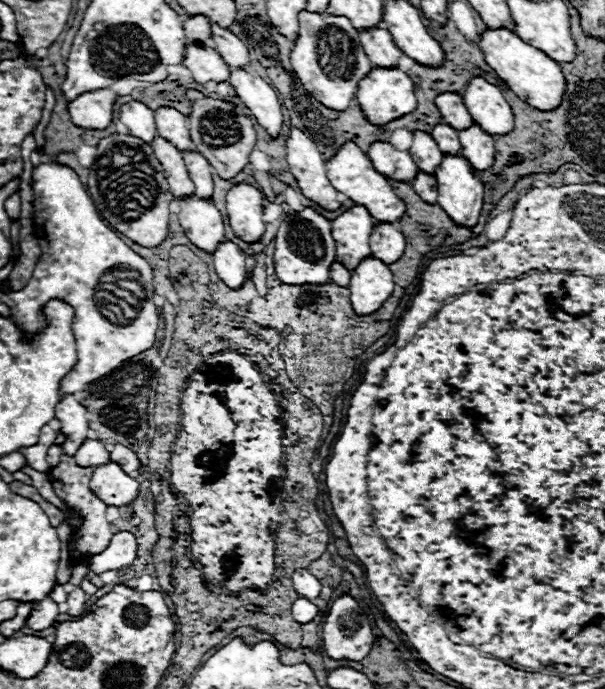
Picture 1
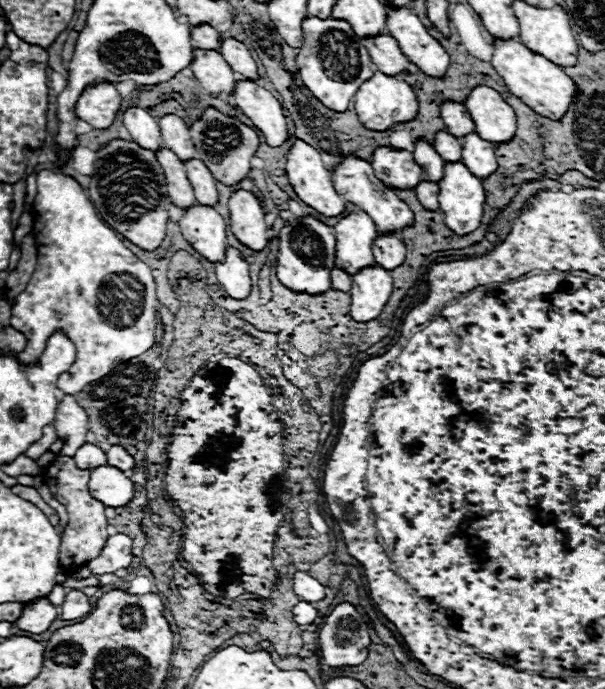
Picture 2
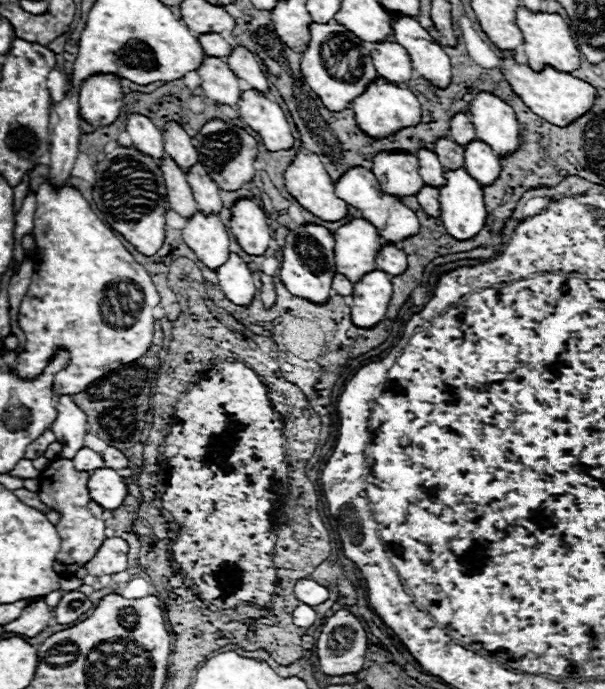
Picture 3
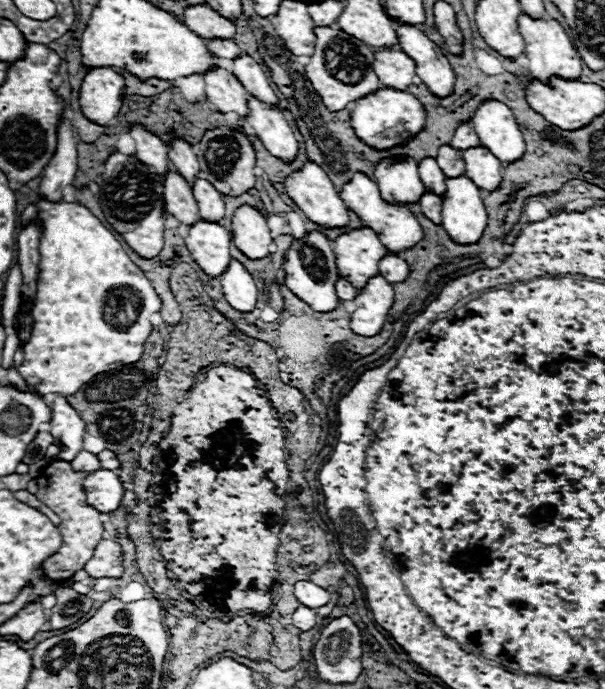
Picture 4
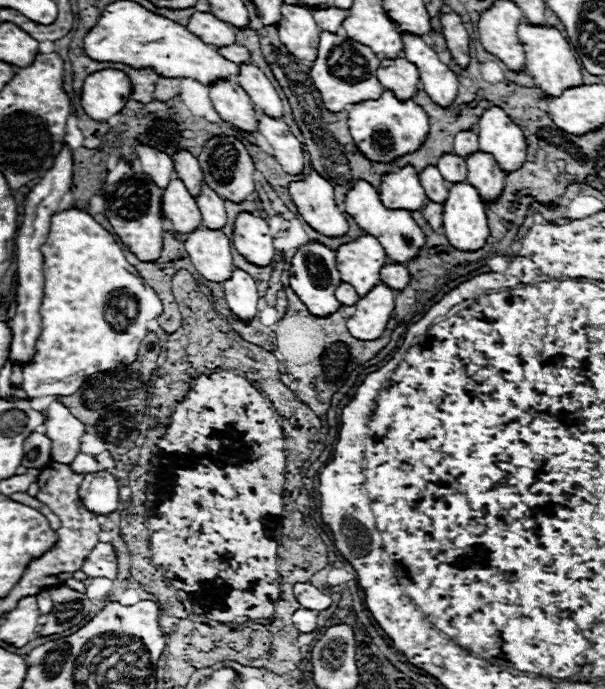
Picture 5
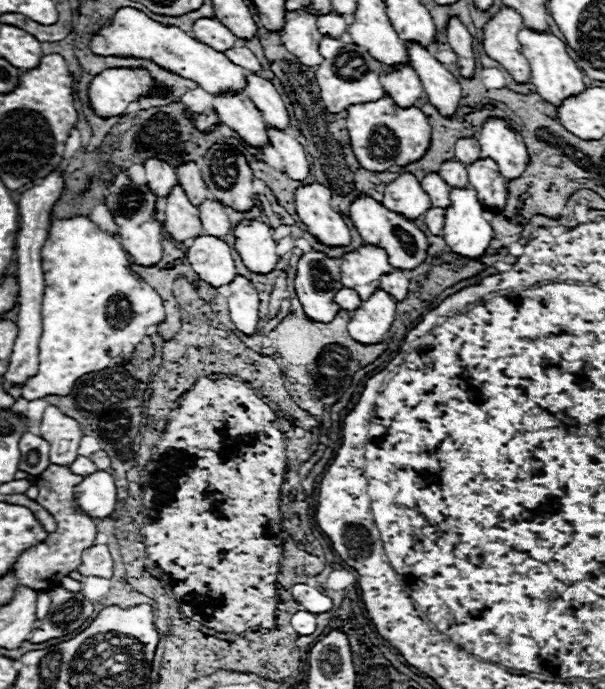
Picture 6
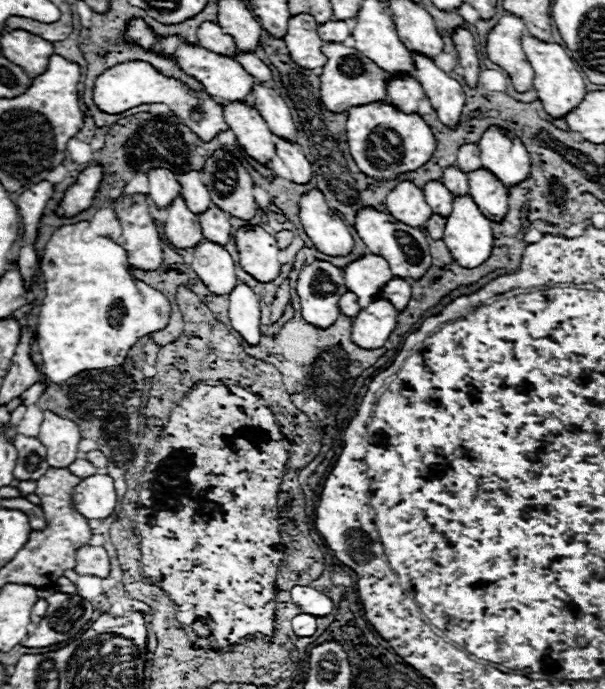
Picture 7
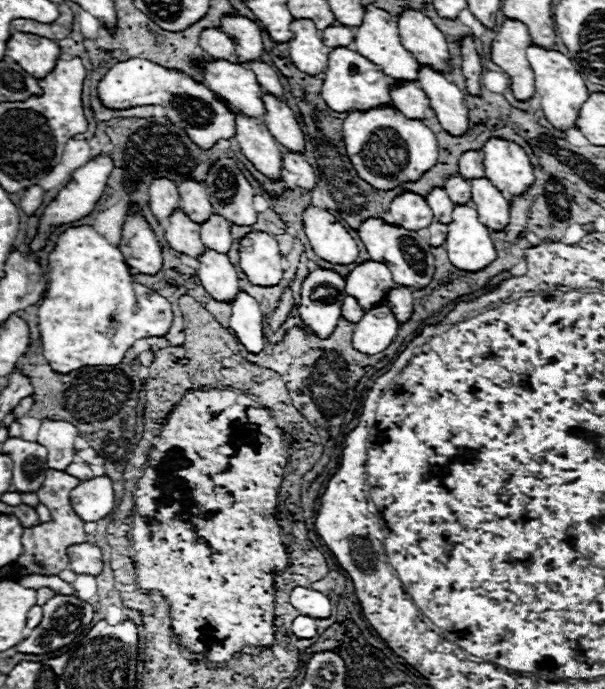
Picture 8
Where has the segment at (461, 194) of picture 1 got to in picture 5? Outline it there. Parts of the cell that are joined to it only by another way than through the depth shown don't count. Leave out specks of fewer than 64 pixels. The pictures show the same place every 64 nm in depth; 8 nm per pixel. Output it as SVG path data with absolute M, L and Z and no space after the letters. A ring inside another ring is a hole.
M454 182L448 190L442 214L442 230L458 250L478 250L488 238L486 206L478 190L468 182Z

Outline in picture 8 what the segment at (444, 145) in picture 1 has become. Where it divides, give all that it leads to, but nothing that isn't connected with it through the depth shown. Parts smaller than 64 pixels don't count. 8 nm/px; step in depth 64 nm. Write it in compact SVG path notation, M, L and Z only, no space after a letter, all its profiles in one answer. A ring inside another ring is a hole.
M460 174L450 176L446 180L444 188L446 188L446 192L448 192L448 196L450 196L450 200L454 204L466 204L466 202L470 202L470 184Z

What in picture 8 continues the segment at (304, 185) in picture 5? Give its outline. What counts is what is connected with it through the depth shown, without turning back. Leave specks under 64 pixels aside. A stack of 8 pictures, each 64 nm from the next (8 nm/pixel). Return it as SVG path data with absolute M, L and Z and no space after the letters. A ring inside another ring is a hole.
M308 206L302 214L304 232L312 244L312 250L334 264L354 262L358 256L356 240L350 232L328 212L318 206Z

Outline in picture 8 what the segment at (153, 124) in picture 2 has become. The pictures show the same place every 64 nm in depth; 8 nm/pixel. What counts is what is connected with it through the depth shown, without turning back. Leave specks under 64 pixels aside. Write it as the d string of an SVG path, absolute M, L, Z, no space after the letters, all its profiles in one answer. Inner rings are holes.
M154 178L150 184L150 210L156 218L168 218L180 202L178 186L168 178Z

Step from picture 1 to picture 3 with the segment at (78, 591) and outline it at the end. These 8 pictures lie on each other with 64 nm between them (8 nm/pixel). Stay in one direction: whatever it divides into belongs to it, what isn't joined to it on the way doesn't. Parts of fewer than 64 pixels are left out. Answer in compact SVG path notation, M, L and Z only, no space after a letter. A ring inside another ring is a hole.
M78 590L66 592L60 600L60 604L54 608L56 624L70 624L70 622L78 620L90 608L92 608L92 602L88 600L88 596L84 596Z

